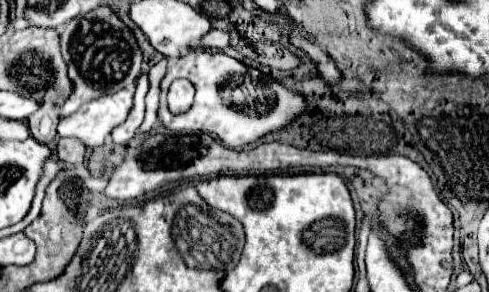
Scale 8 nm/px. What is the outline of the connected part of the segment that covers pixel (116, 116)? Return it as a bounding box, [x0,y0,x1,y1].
[57,87,133,147]

